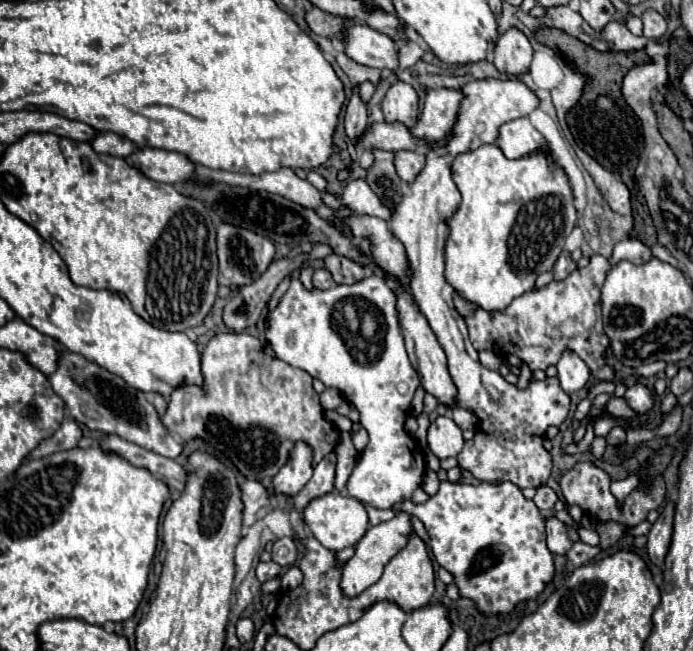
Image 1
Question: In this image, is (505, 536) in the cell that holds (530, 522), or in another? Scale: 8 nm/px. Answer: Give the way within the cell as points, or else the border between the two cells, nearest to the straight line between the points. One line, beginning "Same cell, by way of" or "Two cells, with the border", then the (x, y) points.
Same cell, by way of (520, 525)

